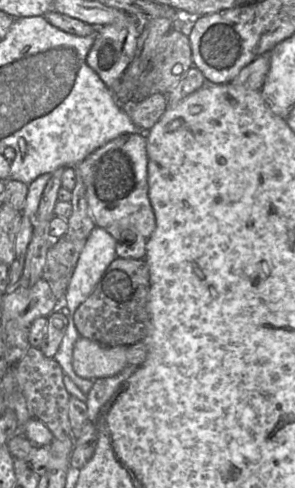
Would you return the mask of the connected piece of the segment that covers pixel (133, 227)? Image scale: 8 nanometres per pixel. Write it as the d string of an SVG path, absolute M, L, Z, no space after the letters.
M124 134L89 154L75 168L86 187L86 199L95 226L105 229L116 241L129 243L137 237L149 239L156 219L148 196L146 137Z

